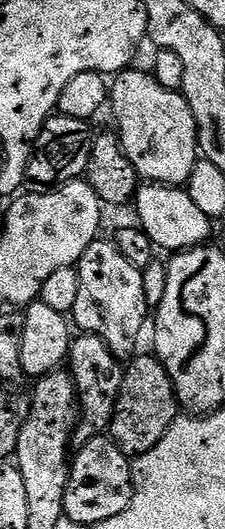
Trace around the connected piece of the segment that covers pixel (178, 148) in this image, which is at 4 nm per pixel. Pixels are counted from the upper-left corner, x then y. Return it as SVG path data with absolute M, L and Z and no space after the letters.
M126 70L120 73L111 84L111 108L113 104L113 116L117 119L116 131L119 133L123 150L127 158L131 158L138 177L142 181L170 186L188 185L191 170L195 170L199 159L197 123L191 114L191 106L187 106L185 97L180 91L172 92L159 86L159 82L148 71L133 71Z

